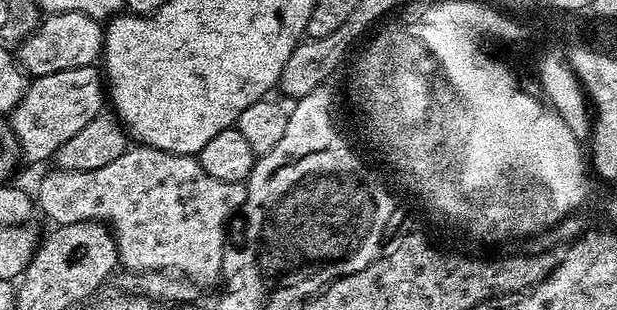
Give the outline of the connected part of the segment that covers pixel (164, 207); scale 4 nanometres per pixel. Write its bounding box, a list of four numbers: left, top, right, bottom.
[34,147,247,286]

